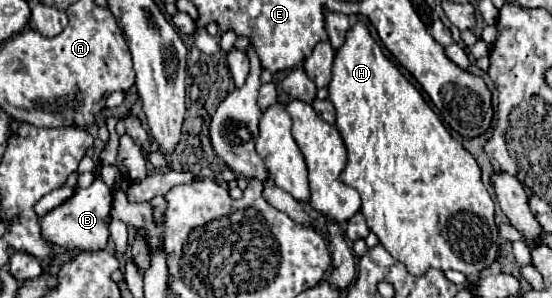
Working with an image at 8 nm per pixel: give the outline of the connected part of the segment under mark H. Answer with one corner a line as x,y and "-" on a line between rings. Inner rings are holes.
356,22
354,26
348,28
346,32
346,40
344,44
336,50
334,56
334,64
332,64
332,80
328,84
328,98
336,108
336,128
346,144
348,150
348,162
346,168
340,174
340,180
352,188
358,190
360,198
362,198
362,208
360,212
366,218
368,228
378,236
378,240
384,244
384,248
396,258
400,260
406,270
414,276
422,276
428,268
440,268
440,270
460,270
468,276
468,280
472,276
476,276
476,272
480,272
480,268
490,268
496,262
496,252
498,252
498,228
494,224
494,202
488,194
488,190
482,184
482,172
478,162
474,160
474,156
464,150
464,146
460,142
456,142
450,132
446,130
446,126
442,124
442,120
434,114
434,110
428,106
428,102
424,100
424,96
414,88
414,84
410,80
404,78
404,74
384,56
382,48
376,44
376,40
372,38
368,26
364,22

